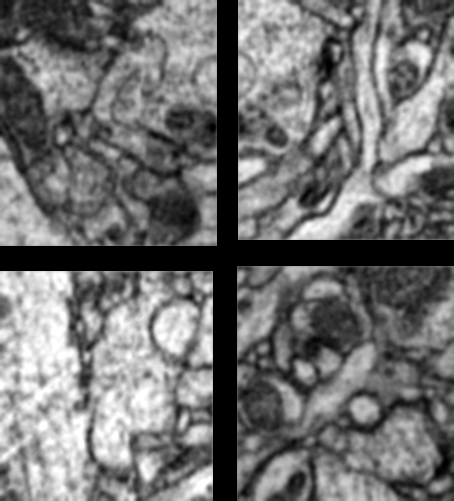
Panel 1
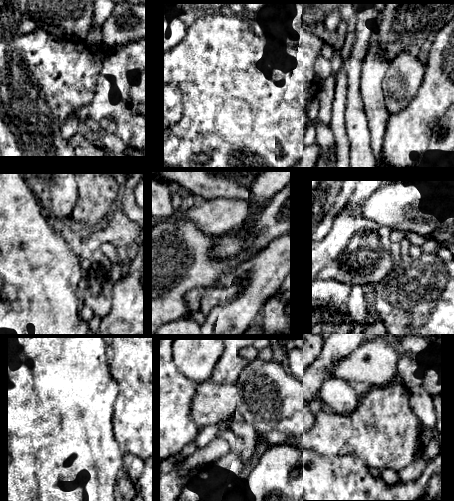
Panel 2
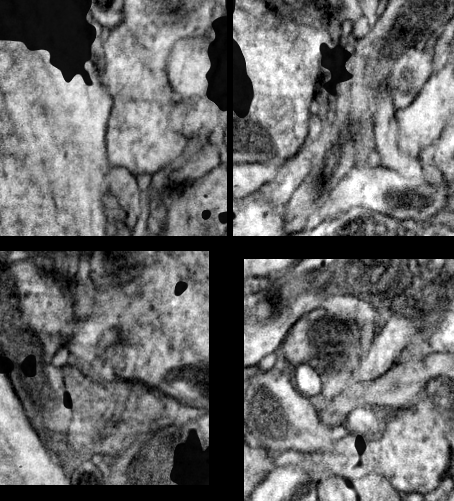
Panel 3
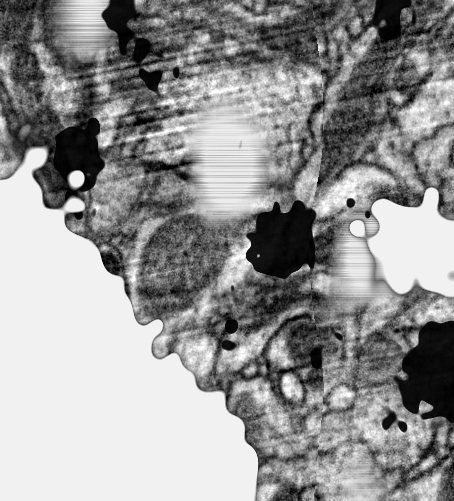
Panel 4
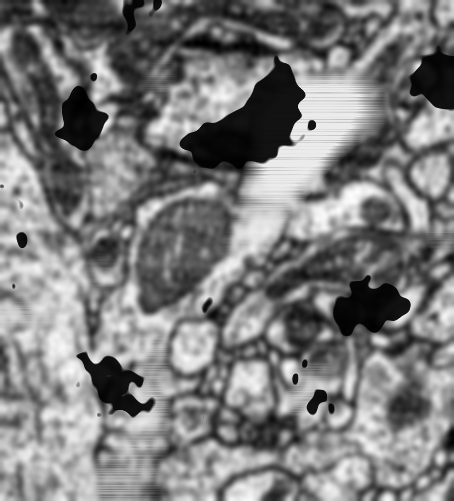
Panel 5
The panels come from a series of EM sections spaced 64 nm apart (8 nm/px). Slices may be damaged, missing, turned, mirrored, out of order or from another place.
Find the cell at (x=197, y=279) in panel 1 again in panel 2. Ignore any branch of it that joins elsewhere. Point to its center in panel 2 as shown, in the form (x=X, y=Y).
(x=212, y=297)

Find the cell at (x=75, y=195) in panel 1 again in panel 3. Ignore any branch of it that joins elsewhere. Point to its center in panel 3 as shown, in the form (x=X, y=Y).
(x=94, y=405)

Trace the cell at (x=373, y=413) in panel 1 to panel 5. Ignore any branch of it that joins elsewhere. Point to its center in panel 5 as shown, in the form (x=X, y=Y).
(x=339, y=415)

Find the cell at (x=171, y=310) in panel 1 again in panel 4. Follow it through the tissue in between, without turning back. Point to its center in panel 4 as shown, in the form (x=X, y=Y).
(x=194, y=352)

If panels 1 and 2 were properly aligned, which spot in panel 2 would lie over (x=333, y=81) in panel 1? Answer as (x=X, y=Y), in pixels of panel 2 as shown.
(x=322, y=97)

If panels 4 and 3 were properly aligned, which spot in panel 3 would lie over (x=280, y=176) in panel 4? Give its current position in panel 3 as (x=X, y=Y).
(x=285, y=145)

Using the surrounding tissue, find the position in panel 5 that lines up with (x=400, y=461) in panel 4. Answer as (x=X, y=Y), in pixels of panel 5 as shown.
(x=400, y=477)

